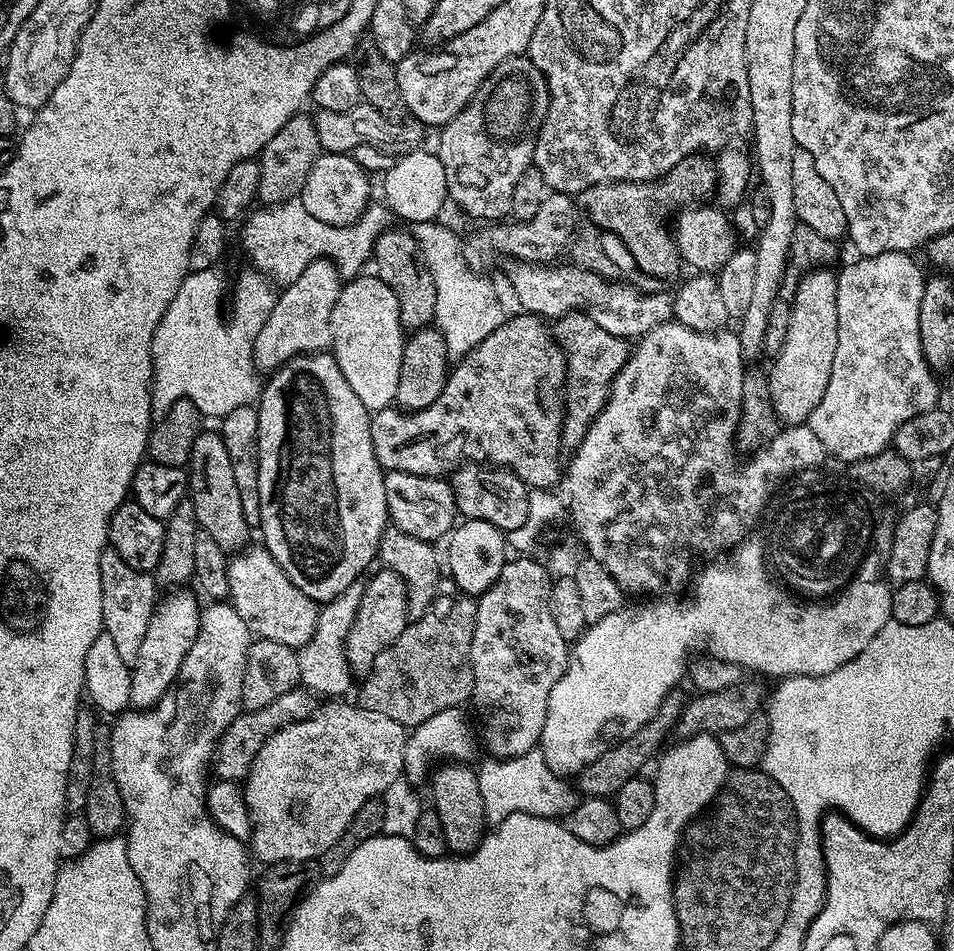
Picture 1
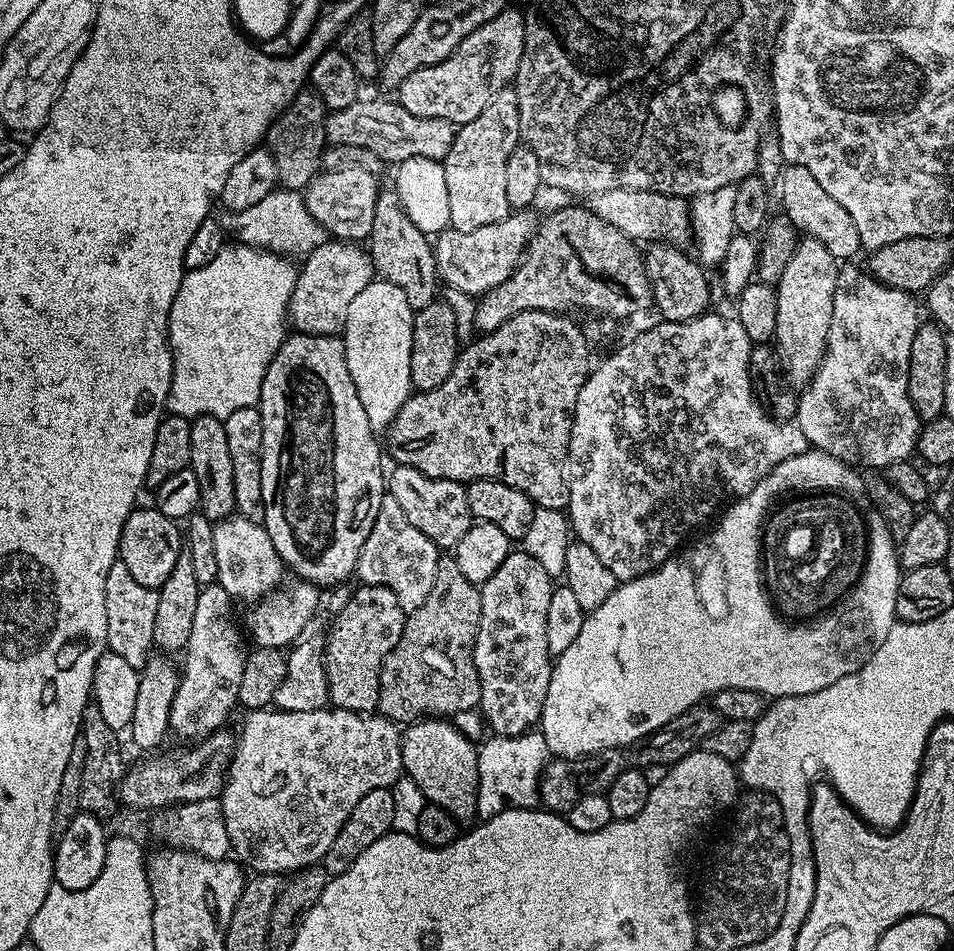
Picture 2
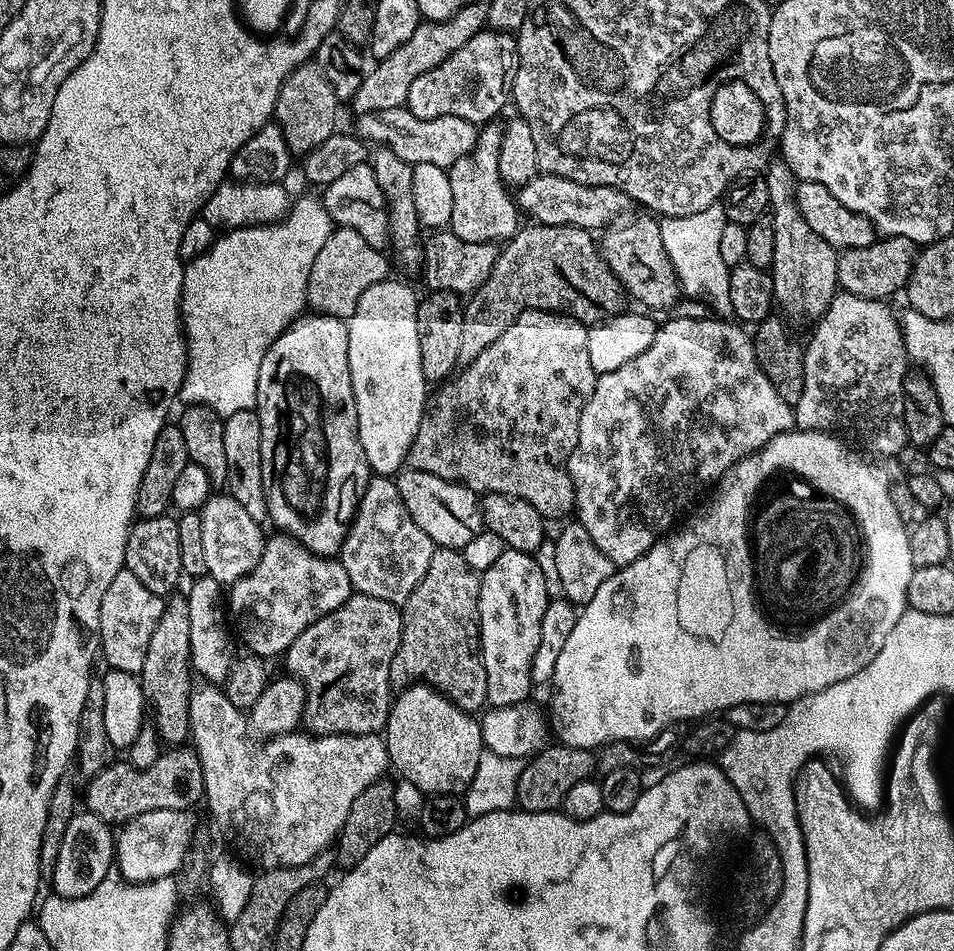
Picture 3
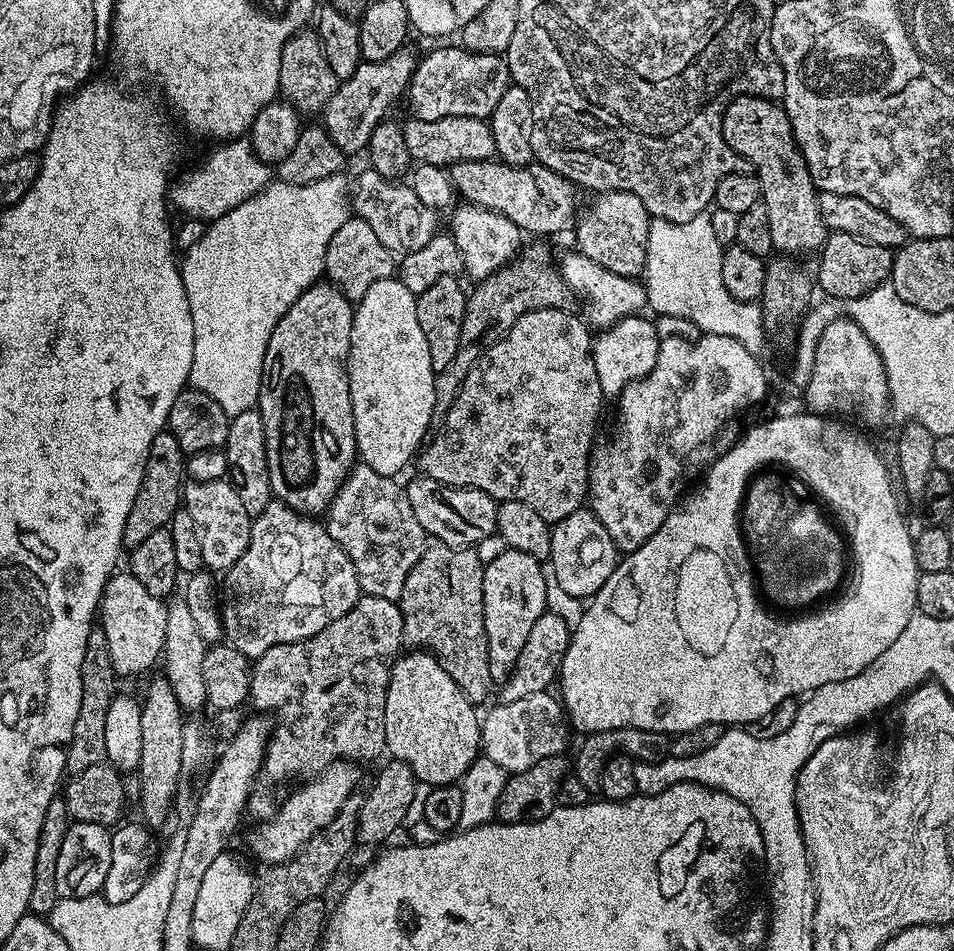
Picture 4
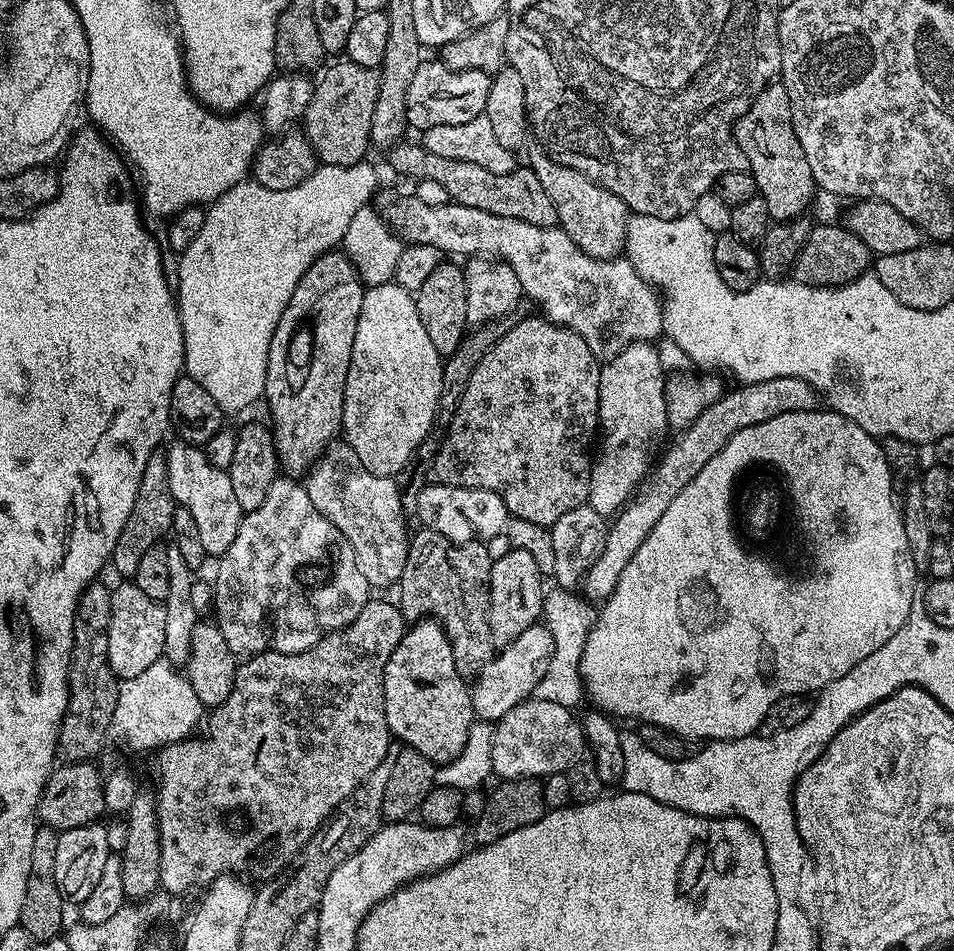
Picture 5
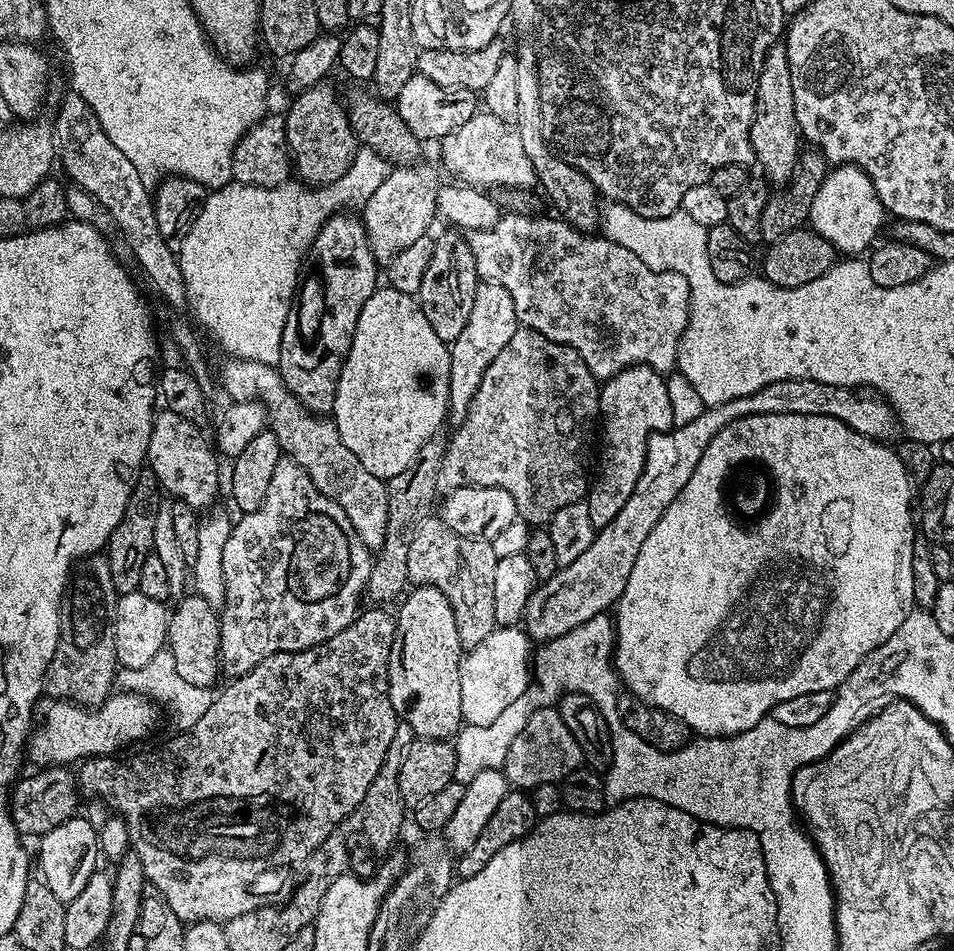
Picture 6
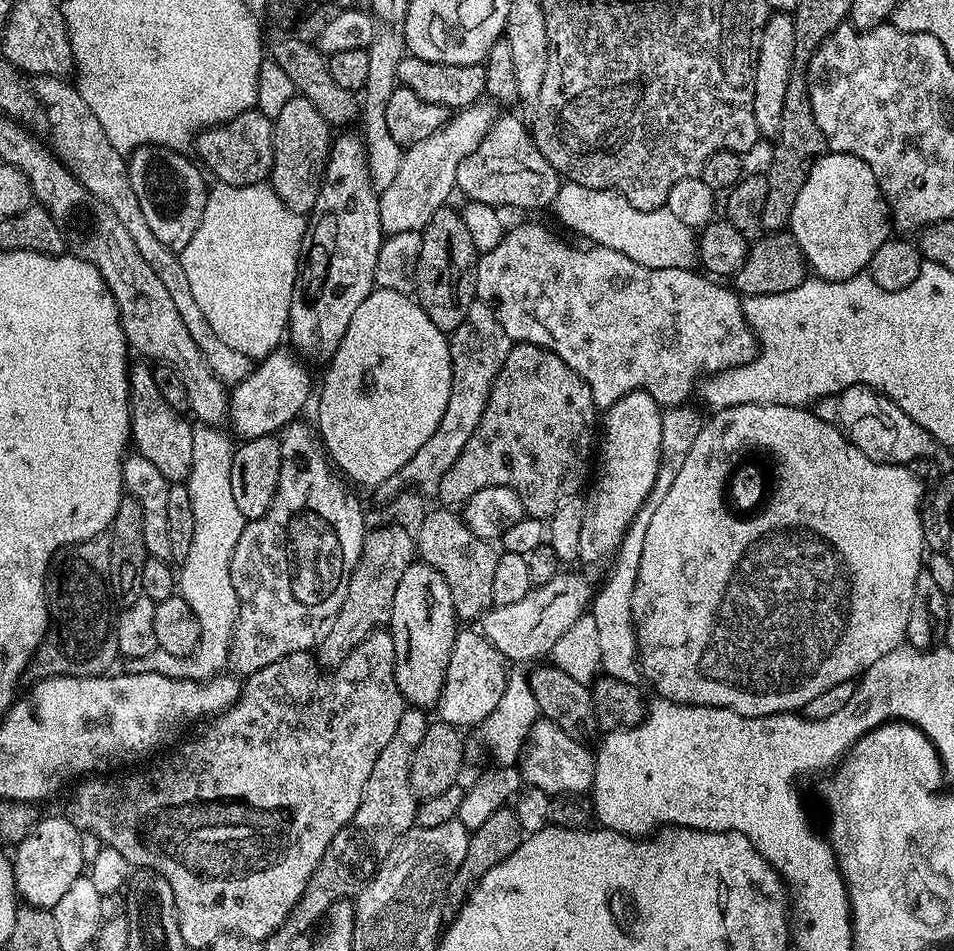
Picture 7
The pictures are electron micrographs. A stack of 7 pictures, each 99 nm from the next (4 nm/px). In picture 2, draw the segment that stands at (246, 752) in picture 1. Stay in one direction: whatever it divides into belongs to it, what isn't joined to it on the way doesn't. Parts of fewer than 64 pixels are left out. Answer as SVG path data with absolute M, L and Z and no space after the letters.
M221 730L188 746L185 752L176 752L173 756L153 755L153 760L144 760L133 768L131 765L125 771L118 789L119 803L144 812L147 808L163 810L186 802L215 800L224 790L224 781L235 751L236 736L228 730Z

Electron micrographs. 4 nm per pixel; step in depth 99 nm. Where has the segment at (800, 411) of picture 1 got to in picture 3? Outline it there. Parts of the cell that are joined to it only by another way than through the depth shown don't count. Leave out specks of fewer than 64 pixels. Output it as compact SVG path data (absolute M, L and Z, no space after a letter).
M783 162L769 163L766 179L770 190L768 207L774 226L774 258L772 259L772 281L774 282L775 303L784 307L783 315L812 316L819 318L830 306L838 291L836 275L838 274L837 249L826 242L826 238L818 238L814 230L802 218L802 210L798 210L796 201L796 176Z

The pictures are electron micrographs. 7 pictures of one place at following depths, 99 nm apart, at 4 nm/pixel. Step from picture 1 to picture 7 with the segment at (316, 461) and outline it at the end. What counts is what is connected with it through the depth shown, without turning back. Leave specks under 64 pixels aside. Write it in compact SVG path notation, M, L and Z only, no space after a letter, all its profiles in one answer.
M337 135L333 139L331 154L328 156L328 162L324 167L324 180L320 184L318 202L311 210L310 223L307 225L304 233L304 244L300 248L300 265L296 271L296 285L294 286L294 294L290 302L287 335L290 338L292 336L293 345L291 344L291 347L305 361L313 362L312 360L321 360L321 362L327 362L331 360L334 353L338 350L338 346L346 334L346 326L350 326L350 318L354 318L354 310L358 310L358 306L362 306L362 302L374 291L374 262L378 262L378 250L385 235L386 233L380 229L380 198L378 188L377 185L373 184L372 175L368 169L368 149L359 135Z

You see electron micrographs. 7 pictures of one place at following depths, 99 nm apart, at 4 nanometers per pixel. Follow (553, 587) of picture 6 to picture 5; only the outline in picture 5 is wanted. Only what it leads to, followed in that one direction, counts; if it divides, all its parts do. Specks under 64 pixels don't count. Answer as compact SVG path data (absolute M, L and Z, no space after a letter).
M766 378L766 382L740 384L733 392L732 389L725 391L724 395L719 396L709 408L702 410L702 414L698 414L698 418L691 426L675 433L676 441L661 454L657 464L655 461L646 483L609 523L602 554L598 554L594 566L590 566L590 570L584 575L582 589L584 588L585 593L583 592L583 595L592 602L603 602L608 599L614 586L618 586L618 578L622 578L622 570L626 570L630 558L634 558L634 554L638 554L638 546L642 546L642 542L646 542L650 530L654 530L654 526L658 526L658 518L662 518L662 514L666 514L670 502L674 502L674 498L678 498L678 494L682 494L682 486L686 486L686 482L690 482L690 478L694 478L694 474L698 474L698 470L702 470L702 466L706 466L706 462L710 462L710 458L714 458L714 454L718 454L718 450L722 450L722 446L726 446L726 442L730 442L730 438L734 438L734 434L738 434L738 430L746 430L746 426L758 426L758 422L770 422L770 418L778 418L778 414L817 411L821 407L820 400L822 400L821 393L817 392L814 386L810 386L810 382L806 382L802 378Z

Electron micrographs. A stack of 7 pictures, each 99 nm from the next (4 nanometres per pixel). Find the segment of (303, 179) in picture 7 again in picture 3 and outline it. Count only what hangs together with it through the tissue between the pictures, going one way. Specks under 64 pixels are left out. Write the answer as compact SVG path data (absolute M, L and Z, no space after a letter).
M473 2L470 6L458 10L458 14L454 14L448 20L424 20L418 26L418 30L414 30L414 34L410 34L410 38L406 38L406 42L398 46L398 50L394 50L394 54L390 54L384 60L376 60L373 68L371 65L370 70L365 71L362 86L358 86L358 92L350 101L353 113L377 112L407 105L408 91L414 78L446 62L446 58L450 58L454 50L462 50L462 46L466 46L466 42L470 42L474 34L482 31L487 20L488 5L484 2Z

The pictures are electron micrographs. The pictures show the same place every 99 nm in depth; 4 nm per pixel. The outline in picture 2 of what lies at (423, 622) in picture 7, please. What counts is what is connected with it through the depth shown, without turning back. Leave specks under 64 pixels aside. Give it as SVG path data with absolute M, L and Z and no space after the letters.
M421 718L403 729L400 749L404 772L416 783L427 803L442 806L442 810L461 822L477 819L478 748L456 728L455 723L444 718Z

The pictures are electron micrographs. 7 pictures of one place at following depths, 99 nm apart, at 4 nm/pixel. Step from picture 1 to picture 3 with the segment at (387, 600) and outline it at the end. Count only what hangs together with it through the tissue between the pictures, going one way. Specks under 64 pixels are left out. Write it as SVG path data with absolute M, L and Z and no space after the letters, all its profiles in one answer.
M353 591L352 597L338 610L315 620L283 653L283 670L289 677L300 680L305 688L305 708L302 724L313 736L337 736L338 734L370 734L383 733L388 727L388 712L392 708L394 689L390 682L390 662L394 662L394 654L402 638L404 618L397 605L386 602L382 598L370 598L370 594Z

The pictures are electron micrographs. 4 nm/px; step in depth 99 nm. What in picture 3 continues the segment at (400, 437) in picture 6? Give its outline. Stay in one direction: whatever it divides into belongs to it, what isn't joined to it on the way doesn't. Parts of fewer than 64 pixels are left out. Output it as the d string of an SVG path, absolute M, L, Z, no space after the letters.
M389 278L370 286L354 314L349 316L348 361L350 382L354 390L354 406L358 410L358 438L366 454L369 469L377 476L395 477L405 467L408 451L418 434L418 426L424 417L424 409L430 399L430 381L422 374L422 346L418 334L418 295L408 284Z

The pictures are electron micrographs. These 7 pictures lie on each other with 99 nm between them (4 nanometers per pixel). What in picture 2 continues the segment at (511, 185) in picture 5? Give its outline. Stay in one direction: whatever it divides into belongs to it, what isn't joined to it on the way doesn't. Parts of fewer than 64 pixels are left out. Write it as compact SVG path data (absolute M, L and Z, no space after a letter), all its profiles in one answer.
M615 188L598 192L591 197L590 207L598 218L610 222L633 242L659 242L661 244L684 246L692 234L690 204L683 196L667 196L650 190Z

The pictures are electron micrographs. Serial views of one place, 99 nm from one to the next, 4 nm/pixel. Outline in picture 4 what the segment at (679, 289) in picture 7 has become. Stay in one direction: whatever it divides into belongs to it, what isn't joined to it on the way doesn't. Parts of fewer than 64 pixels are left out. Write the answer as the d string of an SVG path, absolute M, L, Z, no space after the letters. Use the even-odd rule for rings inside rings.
M365 170L351 185L350 208L370 225L374 234L378 234L378 242L400 258L414 254L414 250L422 250L422 246L438 234L437 209L425 206L407 183L390 181L371 170ZM571 250L561 260L559 257L558 271L568 290L584 299L585 313L583 312L583 315L593 329L603 330L609 328L612 324L617 324L622 318L645 311L644 286L639 279L614 274L613 271L598 266L597 262L592 262L590 258L584 256L580 251Z

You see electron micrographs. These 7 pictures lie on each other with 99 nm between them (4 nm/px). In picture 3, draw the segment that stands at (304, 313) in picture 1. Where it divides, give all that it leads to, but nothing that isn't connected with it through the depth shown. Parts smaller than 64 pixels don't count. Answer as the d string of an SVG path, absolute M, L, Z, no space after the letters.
M333 227L330 238L326 238L322 250L318 250L318 258L314 258L314 266L310 269L307 307L347 321L358 306L358 298L362 298L370 286L389 279L389 257L384 255L381 249L370 246L362 234L349 228Z

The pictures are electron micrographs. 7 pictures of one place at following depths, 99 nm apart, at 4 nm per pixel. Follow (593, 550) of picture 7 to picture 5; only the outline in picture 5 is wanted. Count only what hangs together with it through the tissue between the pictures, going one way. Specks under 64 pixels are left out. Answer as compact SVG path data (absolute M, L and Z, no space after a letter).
M652 342L630 344L601 367L599 427L602 429L602 439L599 441L598 455L592 465L587 504L606 518L615 517L616 513L627 505L649 471L648 443L652 440L652 432L658 431L660 427L663 429L668 422L665 383L666 373L662 370L662 362L658 362L658 347Z

